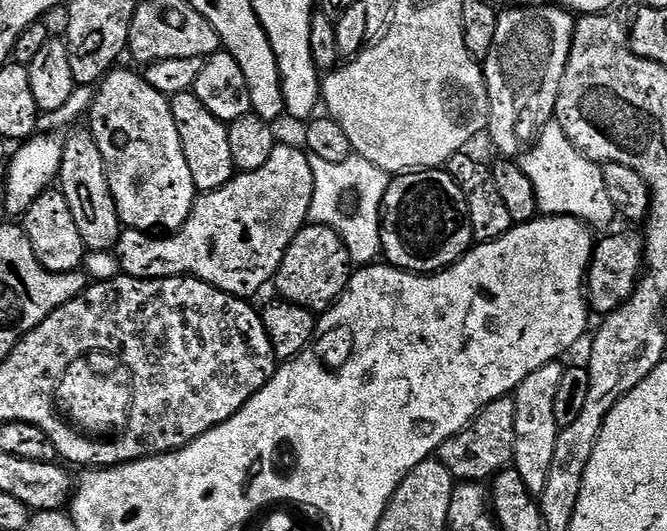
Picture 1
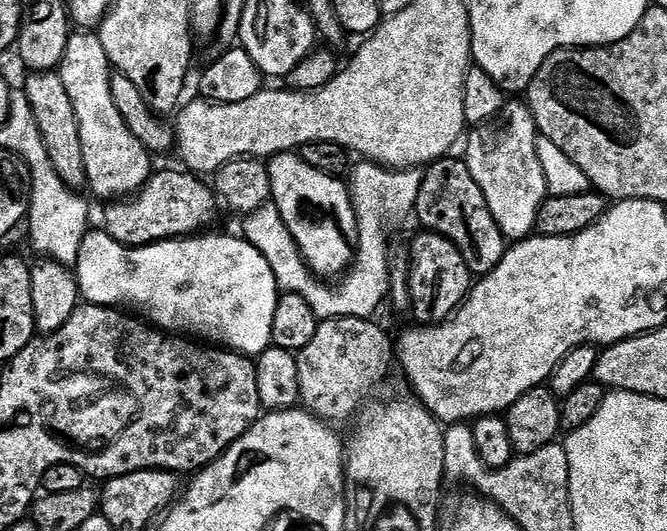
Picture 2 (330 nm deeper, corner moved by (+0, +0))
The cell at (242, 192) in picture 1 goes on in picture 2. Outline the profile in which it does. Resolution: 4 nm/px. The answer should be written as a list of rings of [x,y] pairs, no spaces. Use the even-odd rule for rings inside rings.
[[[157,171],[139,194],[109,203],[105,207],[108,209],[104,212],[103,231],[120,244],[126,244],[130,248],[140,248],[144,244],[187,238],[211,229],[208,227],[219,218],[221,208],[215,191],[200,181],[203,179],[187,171],[179,171]]]

